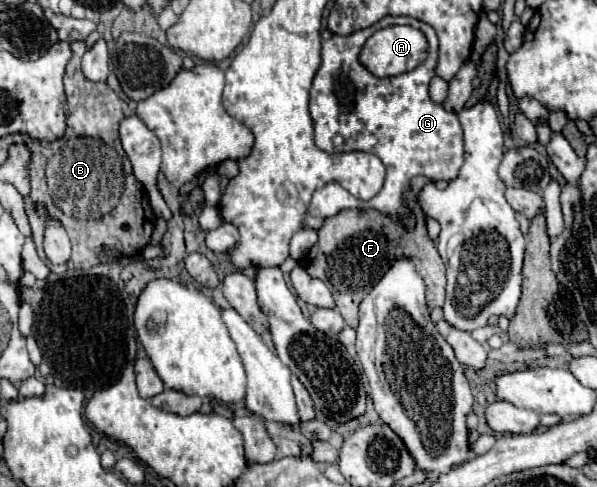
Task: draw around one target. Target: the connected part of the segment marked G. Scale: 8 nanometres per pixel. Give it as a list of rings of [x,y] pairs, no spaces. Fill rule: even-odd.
[[[383,17],[373,27],[365,27],[361,31],[355,31],[353,35],[333,35],[331,39],[321,43],[321,65],[319,65],[313,85],[311,85],[311,105],[309,105],[309,113],[311,113],[311,119],[315,125],[315,143],[325,153],[343,153],[343,151],[373,153],[383,161],[383,165],[387,169],[387,177],[385,177],[381,191],[369,201],[361,201],[361,199],[353,197],[339,183],[327,183],[325,187],[321,187],[319,191],[313,193],[311,205],[305,215],[305,227],[319,229],[327,217],[337,215],[343,209],[369,209],[371,207],[371,209],[377,209],[379,213],[391,217],[393,221],[403,223],[407,229],[413,229],[415,215],[405,201],[405,191],[409,189],[409,181],[415,175],[427,175],[433,181],[439,181],[439,179],[453,181],[459,175],[459,169],[463,163],[463,129],[459,125],[457,113],[443,109],[441,103],[435,103],[429,97],[429,81],[433,79],[435,67],[437,67],[437,49],[439,49],[439,43],[437,43],[437,35],[435,35],[433,27],[419,19],[413,19],[413,17]],[[389,25],[411,25],[411,27],[421,29],[429,41],[429,57],[427,57],[427,61],[423,61],[417,69],[413,69],[409,73],[381,79],[381,77],[375,77],[373,73],[369,73],[365,65],[361,65],[359,53],[361,53],[361,47],[365,45],[365,41],[375,31],[389,27]]]

